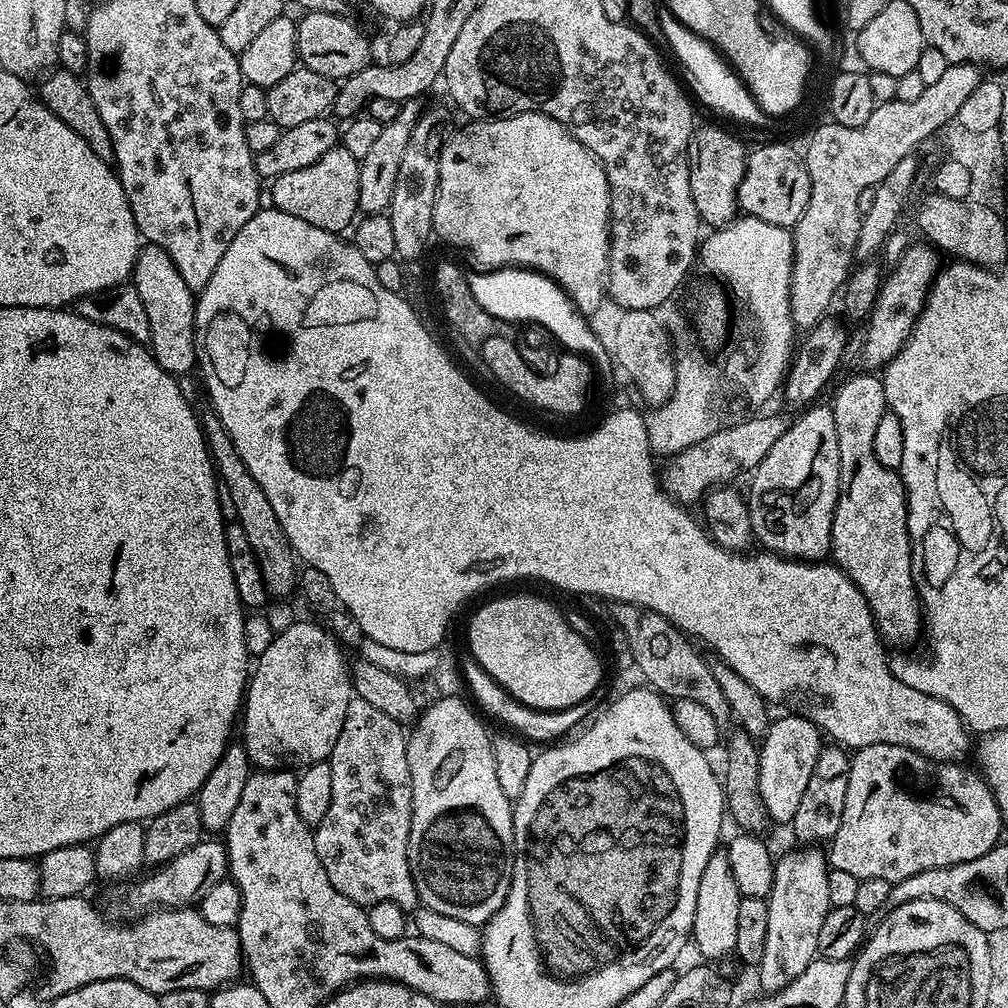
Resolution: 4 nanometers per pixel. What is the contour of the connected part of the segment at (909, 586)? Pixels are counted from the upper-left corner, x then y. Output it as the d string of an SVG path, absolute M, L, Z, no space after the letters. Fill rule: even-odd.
M879 375L852 376L830 400L834 410L834 426L838 430L838 466L840 493L832 523L831 559L862 590L872 611L872 617L881 637L889 645L912 644L922 636L922 609L912 577L912 539L908 533L908 495L897 469L882 466L874 458L874 429L888 408L884 397L884 381Z

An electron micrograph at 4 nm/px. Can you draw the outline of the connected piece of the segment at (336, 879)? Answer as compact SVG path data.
M353 698L346 710L346 722L342 722L342 734L338 734L338 742L334 742L334 750L326 761L330 766L332 793L330 794L330 810L326 810L326 818L322 818L322 822L315 825L314 828L316 853L322 862L322 870L326 870L326 878L330 878L334 890L338 890L338 894L346 894L346 898L350 898L355 904L361 906L371 906L378 902L394 902L405 910L412 910L418 904L414 878L408 861L408 839L410 838L410 822L412 821L412 783L410 782L410 766L406 762L407 749L406 732L402 725L394 722L394 718L382 714L382 710L370 706L370 702L362 702Z

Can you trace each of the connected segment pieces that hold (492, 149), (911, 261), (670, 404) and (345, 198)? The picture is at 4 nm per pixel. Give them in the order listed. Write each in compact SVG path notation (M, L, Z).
M519 112L516 116L493 118L490 120L472 120L459 132L453 131L444 141L444 148L440 152L440 185L434 202L433 233L441 236L448 244L462 248L477 260L477 265L484 268L513 268L521 270L535 270L555 280L561 290L567 294L569 300L576 306L576 311L589 314L597 310L602 301L606 299L608 286L608 249L610 247L610 194L608 193L608 179L606 170L602 170L600 160L566 126L562 126L554 118L541 112Z
M911 243L881 283L875 304L866 320L866 342L860 355L861 362L870 367L867 369L881 369L897 356L927 303L928 292L940 269L940 256L931 245L919 243Z
M693 344L675 345L677 381L673 394L664 405L653 407L647 413L646 434L650 438L653 457L678 455L706 439L709 429L715 425L712 423L716 420L716 399L720 396L720 372L704 357L705 349Z
M342 146L331 148L322 154L322 158L318 158L318 162L302 170L290 170L290 174L282 174L271 181L271 207L294 214L294 218L302 218L302 222L310 222L310 226L318 226L318 230L343 233L343 228L353 227L358 216L359 173L360 161L348 150Z

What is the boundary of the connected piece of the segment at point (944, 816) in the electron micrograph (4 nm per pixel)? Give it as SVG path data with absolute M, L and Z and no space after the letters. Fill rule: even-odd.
M875 744L865 748L857 748L850 756L852 765L850 766L850 782L846 782L846 810L842 810L842 826L838 826L838 834L834 834L830 841L830 847L827 849L829 865L838 870L846 870L846 874L854 874L854 878L860 881L866 878L886 878L892 885L902 879L910 878L911 875L920 874L924 870L934 870L935 867L954 866L955 863L964 863L970 859L982 858L989 850L1001 843L1000 827L1005 827L1006 821L1000 816L998 802L990 790L990 786L985 782L984 777L979 771L972 770L967 772L960 762L944 762L944 772L940 772L940 792L932 796L932 800L912 800L912 796L904 796L896 784L900 784L900 764L903 763L903 752L900 752L900 746L897 744Z

